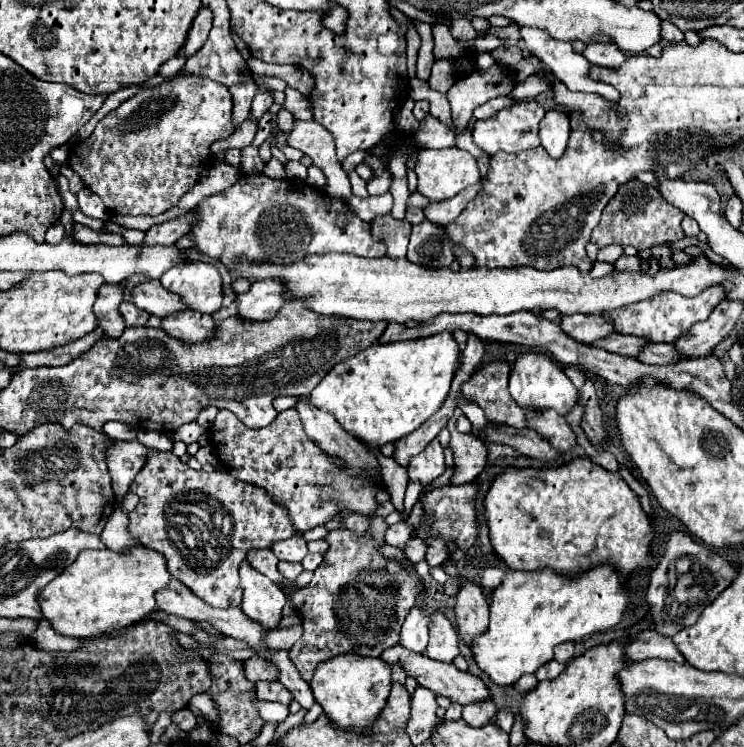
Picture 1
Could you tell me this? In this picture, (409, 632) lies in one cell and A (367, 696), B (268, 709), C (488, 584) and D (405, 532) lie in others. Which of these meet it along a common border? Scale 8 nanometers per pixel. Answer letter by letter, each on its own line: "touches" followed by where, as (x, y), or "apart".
A: apart
B: apart
C: apart
D: apart

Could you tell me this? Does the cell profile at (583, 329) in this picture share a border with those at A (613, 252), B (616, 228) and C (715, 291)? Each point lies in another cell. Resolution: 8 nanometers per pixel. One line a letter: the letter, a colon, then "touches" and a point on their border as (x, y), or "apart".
A: apart
B: apart
C: touches (606, 319)

